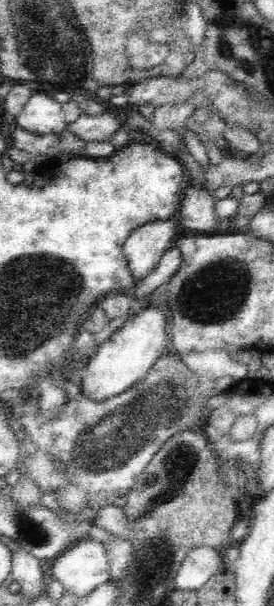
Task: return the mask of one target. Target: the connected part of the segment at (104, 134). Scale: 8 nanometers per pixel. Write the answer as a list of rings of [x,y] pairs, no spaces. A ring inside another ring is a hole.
[[[109,112],[98,116],[81,113],[79,118],[66,125],[66,129],[83,141],[109,141],[113,133],[122,126],[120,118]]]

